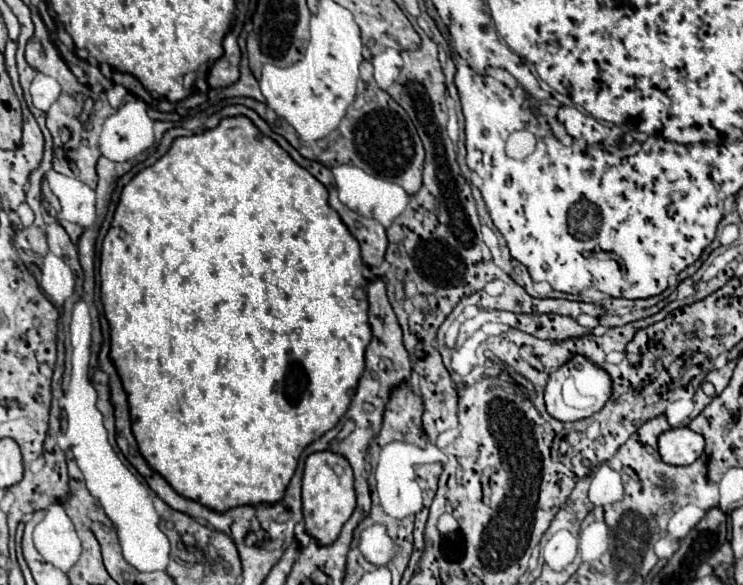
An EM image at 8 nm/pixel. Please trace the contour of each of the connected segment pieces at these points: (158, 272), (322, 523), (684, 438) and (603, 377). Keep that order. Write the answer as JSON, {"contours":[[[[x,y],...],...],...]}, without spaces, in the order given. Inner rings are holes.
{"contours":[[[[246,116],[224,118],[214,130],[176,138],[156,164],[138,172],[124,186],[100,256],[100,296],[110,322],[110,360],[114,360],[128,394],[132,434],[140,454],[180,496],[198,500],[202,506],[214,508],[214,512],[282,500],[298,466],[296,460],[310,442],[332,430],[346,414],[352,390],[364,372],[364,350],[372,340],[372,332],[366,300],[368,282],[362,276],[362,268],[358,240],[342,224],[338,212],[330,208],[326,188],[274,140],[264,138]],[[120,232],[124,232],[124,238],[118,236]]],[[[328,450],[310,454],[302,478],[302,512],[304,512],[306,532],[320,546],[330,546],[338,538],[344,522],[350,518],[354,508],[356,508],[354,476],[348,460]]],[[[672,428],[660,434],[658,450],[666,464],[686,466],[702,454],[704,438],[690,428]]],[[[574,354],[568,362],[564,362],[560,368],[550,372],[550,378],[544,390],[544,400],[550,416],[562,422],[574,422],[602,410],[602,406],[610,398],[610,392],[612,392],[610,374],[598,364],[594,364],[590,358],[582,354]]]]}

